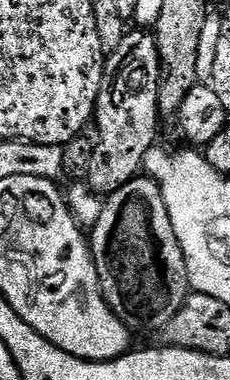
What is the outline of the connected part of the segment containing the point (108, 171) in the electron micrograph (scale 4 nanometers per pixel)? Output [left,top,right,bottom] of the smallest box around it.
[87,28,161,196]

